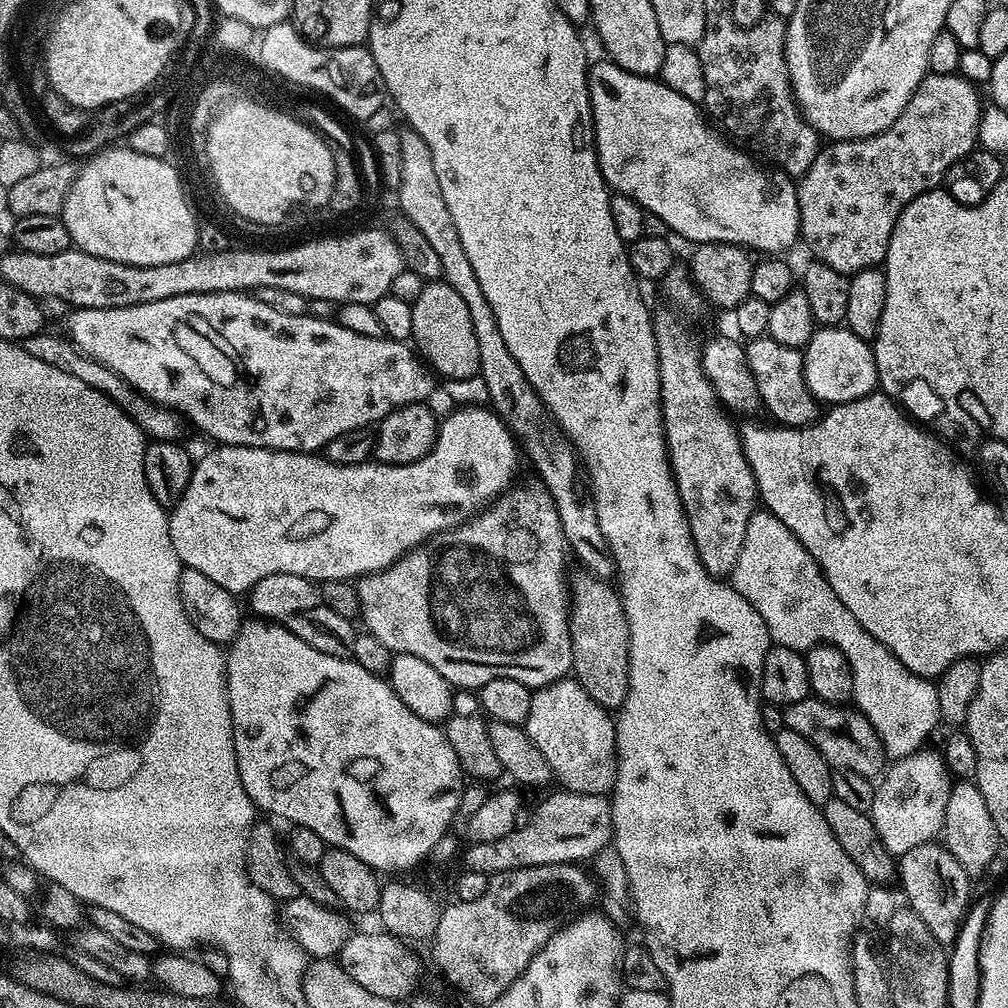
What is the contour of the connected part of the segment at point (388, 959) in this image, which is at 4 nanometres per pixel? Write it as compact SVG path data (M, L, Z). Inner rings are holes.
M383 930L376 932L357 931L342 946L338 963L358 986L370 990L370 994L378 994L378 998L386 998L397 1002L404 1002L413 995L412 992L420 984L420 960L411 952L409 945L396 936Z

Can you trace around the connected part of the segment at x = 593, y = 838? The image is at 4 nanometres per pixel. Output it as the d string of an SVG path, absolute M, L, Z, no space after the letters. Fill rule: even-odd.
M568 789L555 790L534 810L530 820L503 838L492 842L475 841L464 854L463 867L482 876L526 866L584 862L593 858L612 840L612 809L605 796L582 794Z

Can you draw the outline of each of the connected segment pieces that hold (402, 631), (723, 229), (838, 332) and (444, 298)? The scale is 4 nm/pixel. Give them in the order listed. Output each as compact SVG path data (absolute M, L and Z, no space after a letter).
M539 482L533 484L524 484L521 488L517 486L509 487L507 490L495 497L483 510L471 515L462 524L457 524L455 528L447 528L444 532L439 532L437 536L431 536L424 543L419 544L412 551L407 552L405 556L401 556L395 564L388 568L382 568L377 572L370 572L367 576L361 576L355 581L356 593L358 594L358 602L360 603L359 619L364 620L363 627L371 636L378 638L378 642L384 643L391 652L402 654L414 654L414 658L422 658L422 662L430 662L430 666L434 666L434 670L438 670L438 674L442 674L442 678L446 678L448 683L456 690L479 690L486 682L491 682L493 678L514 678L517 682L522 682L526 687L533 690L542 688L546 684L553 684L555 680L563 680L572 672L572 643L570 642L570 630L568 629L568 605L570 597L566 591L566 572L564 576L564 552L566 556L566 545L564 543L564 535L562 534L562 522L558 518L558 506L554 506L554 498L550 498L550 490L546 490L546 486Z
M607 58L589 67L588 96L592 99L596 157L609 189L634 198L649 217L657 216L669 228L669 233L677 232L682 239L696 244L719 240L739 244L741 248L760 251L760 254L784 254L795 240L797 243L800 215L793 177L777 171L771 180L760 172L757 161L747 151L733 146L719 131L708 129L709 121L693 101L682 98L682 94L674 94L674 90L659 79L630 74Z
M820 326L803 349L804 377L816 399L829 405L845 404L877 391L876 359L869 341L858 338L846 326Z
M428 282L411 306L414 314L414 348L426 361L427 367L433 373L441 372L442 377L449 380L470 379L477 375L480 371L478 338L474 338L470 310L466 310L458 293L449 284Z

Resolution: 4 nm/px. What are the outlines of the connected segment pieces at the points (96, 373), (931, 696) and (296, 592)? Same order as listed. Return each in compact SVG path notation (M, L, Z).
M45 330L34 334L34 338L23 340L22 347L26 350L26 354L30 354L30 358L38 358L38 362L46 362L46 366L54 366L54 370L62 370L62 374L70 374L74 378L79 378L80 381L86 382L86 386L106 394L140 427L140 431L144 433L145 437L152 440L177 442L185 439L183 436L186 421L180 413L166 407L165 404L156 404L148 396L143 396L137 388L130 387L117 372L80 351L67 335L55 336L51 330Z
M757 510L752 513L730 583L738 590L738 594L742 594L742 598L746 598L746 602L750 602L750 606L754 606L754 610L758 610L758 614L762 614L762 622L766 622L768 639L772 644L781 644L802 653L816 644L833 644L835 648L842 650L842 654L846 654L850 670L854 674L852 700L855 707L874 726L889 757L908 756L925 745L924 739L935 730L940 714L935 683L929 677L914 674L906 666L902 666L900 659L891 650L882 646L878 638L871 636L860 625L858 618L854 618L854 614L850 614L850 610L842 606L838 594L834 594L830 582L826 582L823 570L806 550L806 546L798 542L798 538L773 512Z
M270 574L262 578L247 593L248 604L255 615L273 624L281 624L290 630L302 642L314 646L314 650L322 650L322 654L351 657L354 650L354 638L358 634L357 625L351 620L342 618L342 614L334 614L326 602L322 602L319 587L313 581L302 578L298 574Z

